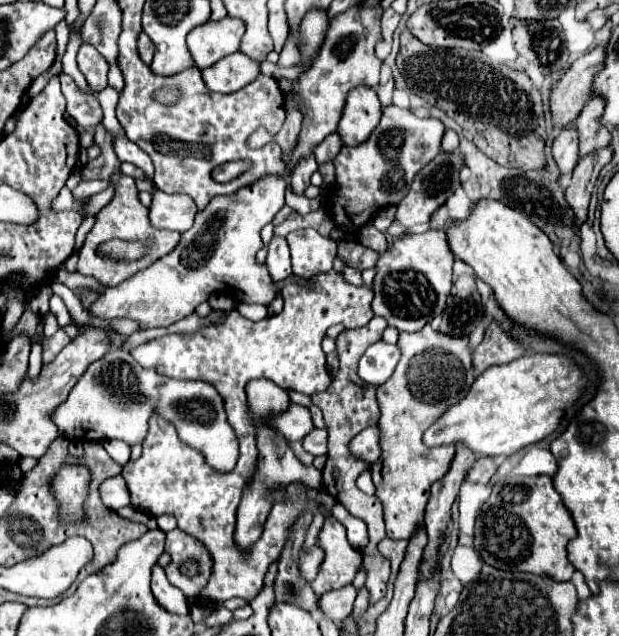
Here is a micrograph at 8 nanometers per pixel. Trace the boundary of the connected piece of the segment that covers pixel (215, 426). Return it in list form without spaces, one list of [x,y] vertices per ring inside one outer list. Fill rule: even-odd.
[[[113,349],[105,357],[93,361],[75,383],[69,397],[57,405],[49,417],[57,425],[59,435],[69,441],[121,439],[135,445],[145,439],[147,421],[153,413],[173,423],[179,439],[197,449],[213,469],[227,473],[235,467],[239,444],[227,421],[223,399],[213,385],[203,381],[169,379],[167,375],[155,373],[155,369],[141,367],[131,353],[121,349]]]

